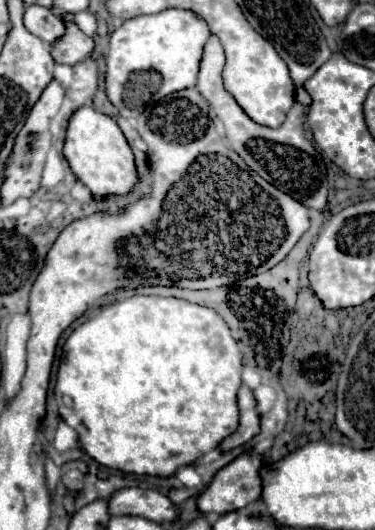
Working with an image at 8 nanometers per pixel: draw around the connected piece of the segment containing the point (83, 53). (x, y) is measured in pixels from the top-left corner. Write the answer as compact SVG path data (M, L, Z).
M67 22L65 26L67 26L65 36L51 46L53 58L61 64L79 64L93 54L95 42L93 38L85 36L75 22Z

